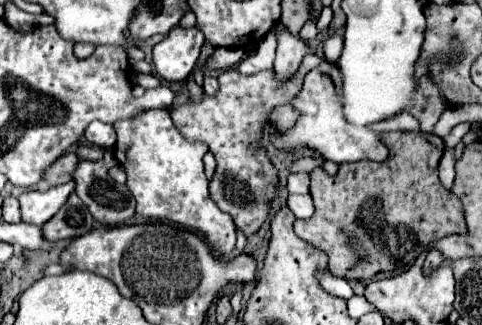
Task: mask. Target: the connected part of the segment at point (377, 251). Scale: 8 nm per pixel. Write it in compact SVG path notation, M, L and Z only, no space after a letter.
M420 130L396 132L394 146L396 148L392 148L392 156L384 162L360 160L342 164L336 176L326 174L324 168L318 166L310 174L310 196L314 200L316 212L306 220L296 220L294 232L308 244L326 252L328 270L336 278L370 280L378 272L388 272L412 264L418 254L438 238L448 234L466 234L462 204L438 180L438 162L444 154L444 140Z

